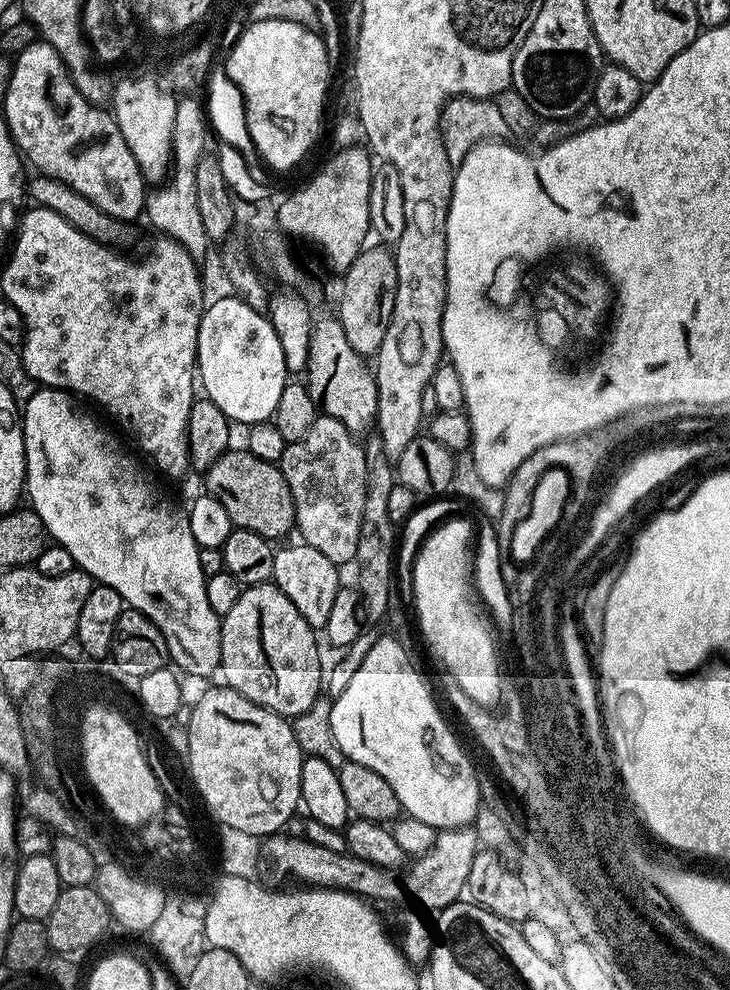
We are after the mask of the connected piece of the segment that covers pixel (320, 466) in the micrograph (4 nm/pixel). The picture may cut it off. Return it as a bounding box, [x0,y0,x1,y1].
[278,414,367,565]

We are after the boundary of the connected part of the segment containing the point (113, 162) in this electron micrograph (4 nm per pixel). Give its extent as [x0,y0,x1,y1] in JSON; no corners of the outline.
[2,42,146,222]

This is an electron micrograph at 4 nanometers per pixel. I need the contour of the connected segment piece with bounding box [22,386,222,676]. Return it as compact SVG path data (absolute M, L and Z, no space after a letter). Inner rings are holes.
M47 386L37 389L22 404L24 461L28 467L26 496L32 499L30 507L42 518L49 537L71 554L73 565L79 571L88 573L93 581L118 590L127 607L137 608L158 626L166 638L169 661L181 673L208 676L217 671L222 620L206 598L206 579L199 566L200 547L194 542L194 534L190 534L187 511L179 508L175 499L160 500L148 480L132 468L132 460L128 460L92 420L72 408L72 399L65 389Z

